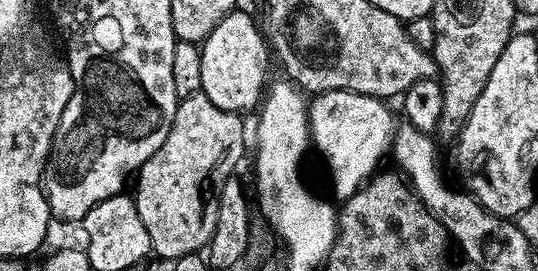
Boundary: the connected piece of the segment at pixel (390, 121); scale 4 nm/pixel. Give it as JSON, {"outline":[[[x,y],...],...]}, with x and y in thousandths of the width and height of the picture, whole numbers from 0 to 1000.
{"outline":[[[612,336],[580,354],[571,410],[571,458],[578,469],[576,531],[600,576],[608,638],[615,649],[615,697],[643,734],[673,697],[678,672],[699,635],[704,590],[729,535],[738,446],[719,406],[721,376],[701,358],[680,358],[669,343]]]}

